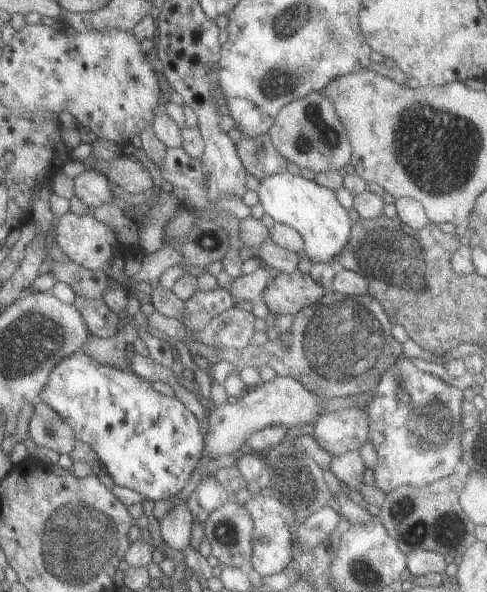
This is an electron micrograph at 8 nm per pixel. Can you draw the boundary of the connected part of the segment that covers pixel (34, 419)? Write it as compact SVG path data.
M41 402L34 403L27 436L36 446L44 446L59 455L68 454L76 441L72 434L70 426L54 410Z

